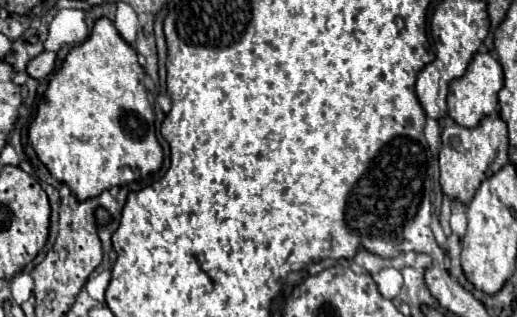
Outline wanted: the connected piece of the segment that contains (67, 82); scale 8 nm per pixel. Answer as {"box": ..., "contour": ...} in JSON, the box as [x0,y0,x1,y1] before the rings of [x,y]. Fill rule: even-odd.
{"box":[30,18,164,202],"contour":[[[100,18],[86,42],[74,46],[62,68],[50,80],[44,100],[38,106],[38,114],[30,126],[30,144],[48,172],[68,184],[72,194],[82,202],[110,190],[112,186],[124,186],[136,180],[144,180],[158,172],[164,160],[162,146],[156,138],[154,108],[148,104],[148,90],[144,84],[146,72],[138,62],[138,54],[128,42],[124,42],[108,18]]]}

